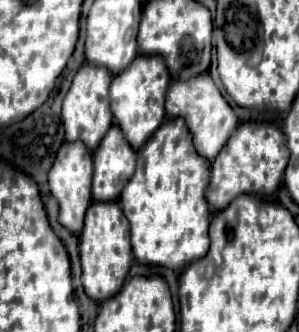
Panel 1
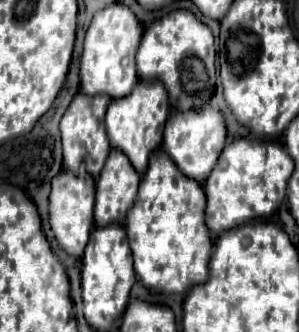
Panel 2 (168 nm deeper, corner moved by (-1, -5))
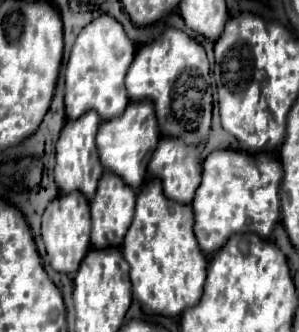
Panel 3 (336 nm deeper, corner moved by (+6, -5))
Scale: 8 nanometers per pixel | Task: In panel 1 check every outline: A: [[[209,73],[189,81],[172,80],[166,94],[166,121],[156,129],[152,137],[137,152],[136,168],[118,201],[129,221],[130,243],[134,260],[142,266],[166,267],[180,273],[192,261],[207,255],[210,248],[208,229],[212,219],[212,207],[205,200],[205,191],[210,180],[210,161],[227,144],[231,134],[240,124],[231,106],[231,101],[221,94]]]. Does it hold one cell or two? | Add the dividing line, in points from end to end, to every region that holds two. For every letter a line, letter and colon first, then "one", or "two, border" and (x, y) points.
A: two, border (166, 118), (180, 117), (184, 121), (187, 132), (191, 136), (194, 150), (209, 162)

